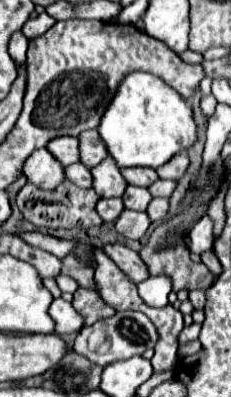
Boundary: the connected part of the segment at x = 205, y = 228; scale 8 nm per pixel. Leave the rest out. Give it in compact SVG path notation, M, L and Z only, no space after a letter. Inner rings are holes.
M200 217L200 221L192 227L190 231L190 251L192 253L204 253L208 249L212 249L214 239L212 239L212 219L210 217Z

